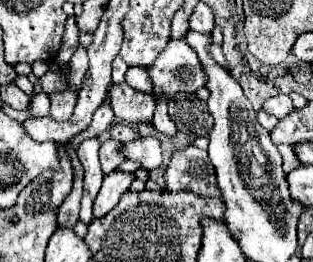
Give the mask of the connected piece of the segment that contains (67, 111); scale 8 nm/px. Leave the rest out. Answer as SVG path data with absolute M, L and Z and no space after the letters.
M68 86L66 94L52 94L50 96L50 112L48 116L54 120L66 120L70 118L70 114L74 112L76 106L76 92Z

